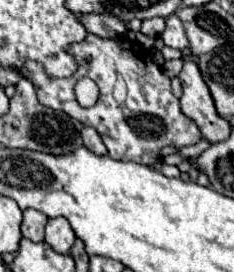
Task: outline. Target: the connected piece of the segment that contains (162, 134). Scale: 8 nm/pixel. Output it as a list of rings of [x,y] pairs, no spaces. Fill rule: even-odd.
[[[87,34],[87,40],[71,44],[69,52],[77,62],[77,72],[71,78],[51,78],[43,64],[35,64],[33,60],[23,64],[23,76],[31,78],[37,88],[37,100],[43,106],[57,112],[63,110],[81,124],[95,128],[111,158],[151,166],[157,164],[157,156],[163,146],[183,148],[197,144],[203,138],[197,124],[181,112],[179,100],[171,94],[171,80],[161,72],[145,48],[131,40],[103,40]],[[83,76],[95,80],[99,86],[99,100],[93,108],[81,108],[75,100],[73,88]]]

